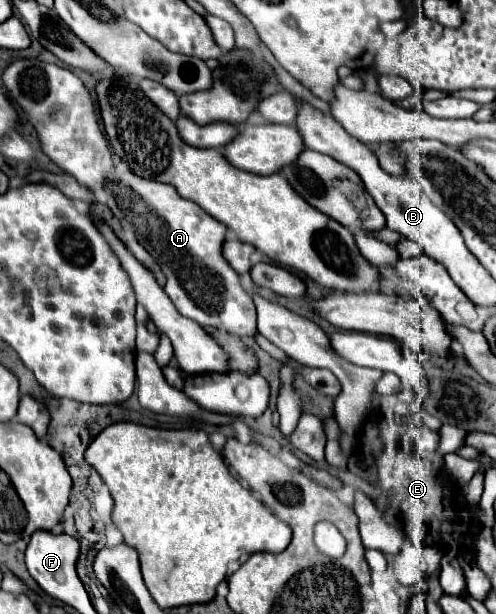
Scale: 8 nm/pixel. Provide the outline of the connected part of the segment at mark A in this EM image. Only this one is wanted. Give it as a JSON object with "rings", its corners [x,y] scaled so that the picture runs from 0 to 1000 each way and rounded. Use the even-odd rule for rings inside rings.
{"rings":[[[224,279],[212,292],[208,318],[208,327],[216,327],[236,357],[268,363],[280,396],[333,445],[333,477],[365,513],[389,516],[409,533],[450,536],[478,549],[506,549],[510,539],[518,539],[510,487],[486,467],[482,445],[446,412],[458,379],[446,360],[429,357],[397,331],[369,324],[349,301],[272,285],[232,285],[232,279]]]}

